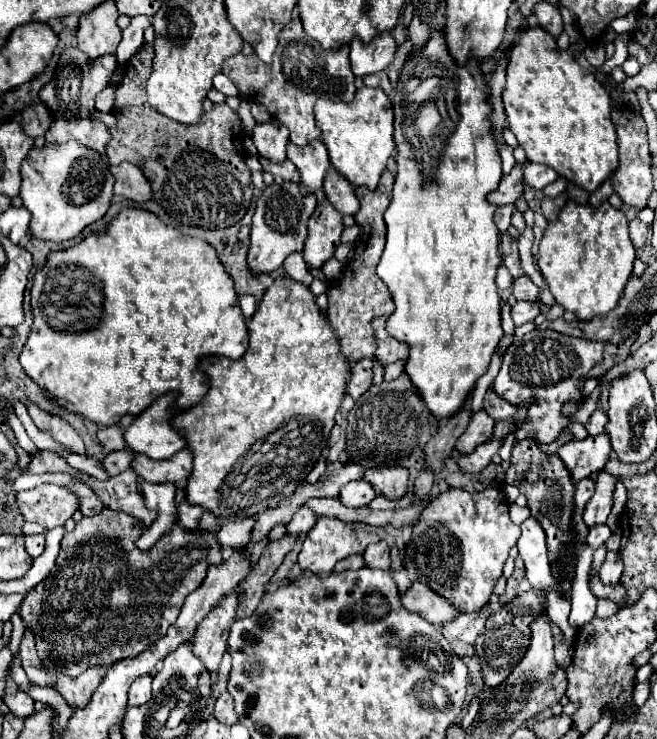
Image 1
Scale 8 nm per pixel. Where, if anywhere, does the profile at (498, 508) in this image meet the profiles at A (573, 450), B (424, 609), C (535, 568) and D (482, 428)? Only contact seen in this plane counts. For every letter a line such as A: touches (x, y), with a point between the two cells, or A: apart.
A: apart
B: touches (438, 595)
C: touches (520, 534)
D: apart

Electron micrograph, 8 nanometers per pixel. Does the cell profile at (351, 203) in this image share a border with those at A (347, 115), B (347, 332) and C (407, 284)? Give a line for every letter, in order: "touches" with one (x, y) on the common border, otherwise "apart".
A: touches (343, 177)
B: touches (358, 201)
C: apart

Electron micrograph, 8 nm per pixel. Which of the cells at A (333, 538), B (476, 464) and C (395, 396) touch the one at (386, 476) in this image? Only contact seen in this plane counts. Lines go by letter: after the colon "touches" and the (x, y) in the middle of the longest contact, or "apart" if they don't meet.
A: apart
B: apart
C: touches (387, 467)

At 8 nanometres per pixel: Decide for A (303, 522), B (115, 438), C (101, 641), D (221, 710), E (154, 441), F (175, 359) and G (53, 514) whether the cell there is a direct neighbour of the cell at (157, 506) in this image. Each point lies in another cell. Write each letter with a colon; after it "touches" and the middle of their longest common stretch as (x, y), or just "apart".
A: apart
B: apart
C: touches (155, 544)
D: apart
E: apart
F: apart
G: apart

